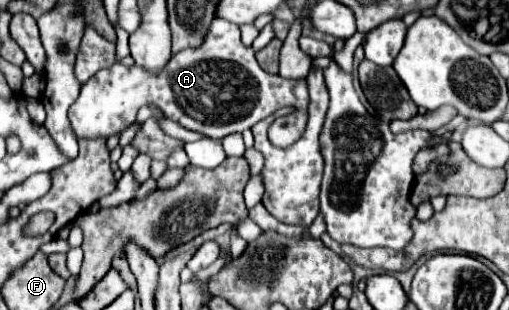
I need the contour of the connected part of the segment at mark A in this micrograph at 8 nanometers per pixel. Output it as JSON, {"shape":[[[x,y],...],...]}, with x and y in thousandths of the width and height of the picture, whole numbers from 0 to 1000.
{"shape":[[[420,58],[401,142],[385,161],[369,155],[342,174],[310,245],[295,245],[271,213],[248,219],[236,200],[189,232],[185,252],[161,271],[157,310],[138,342],[134,381],[149,445],[208,452],[259,406],[271,348],[287,329],[306,335],[318,361],[326,361],[326,381],[369,419],[405,432],[413,445],[440,445],[448,432],[495,413],[503,394],[554,342],[601,348],[605,290],[601,258],[558,258],[550,245],[523,239],[507,213],[499,161],[472,135],[472,84]]]}

